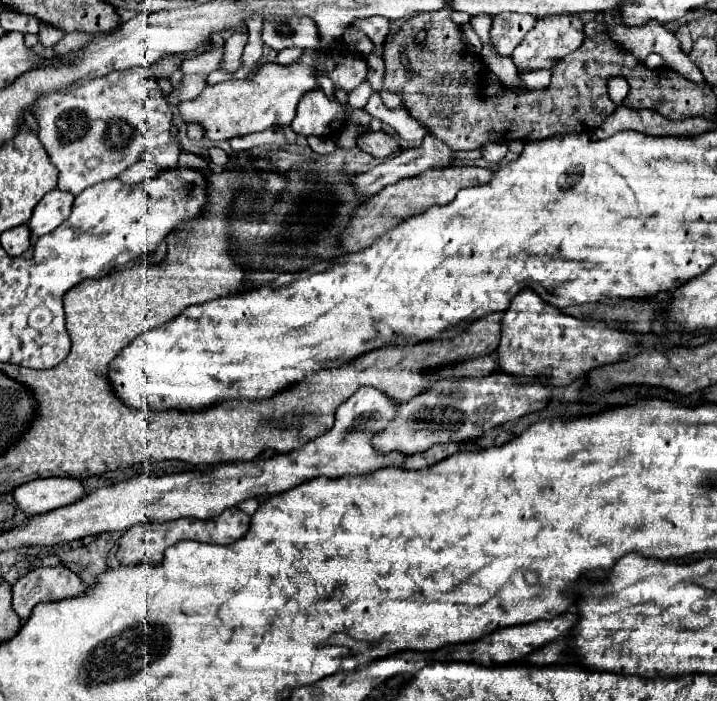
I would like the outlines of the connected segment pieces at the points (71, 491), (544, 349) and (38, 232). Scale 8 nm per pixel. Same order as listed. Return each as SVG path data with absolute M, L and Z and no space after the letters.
M45 478L17 486L13 496L19 510L23 510L27 516L35 516L77 502L85 496L85 488L75 478Z
M533 290L519 292L501 322L501 342L497 356L501 356L499 370L517 378L519 384L539 380L549 386L569 386L575 378L583 378L593 368L613 364L621 354L637 346L639 334L625 332L617 324L599 320L585 320L561 314L547 306Z
M51 190L43 196L43 200L33 208L33 216L29 220L29 230L35 236L43 236L55 230L59 224L65 222L73 206L73 196L69 192Z

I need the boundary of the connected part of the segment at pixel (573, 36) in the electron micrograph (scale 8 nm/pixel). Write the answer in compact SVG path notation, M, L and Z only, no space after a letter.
M555 16L555 18L537 18L535 28L529 30L523 42L513 50L511 60L517 66L517 72L531 72L539 68L551 68L563 56L575 52L583 44L583 22L579 16Z

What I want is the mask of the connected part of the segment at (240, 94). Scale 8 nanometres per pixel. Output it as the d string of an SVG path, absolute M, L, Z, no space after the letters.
M305 54L301 56L295 64L289 66L279 66L279 64L263 64L255 70L253 78L247 80L225 80L213 86L207 86L195 100L181 102L179 112L185 124L199 124L205 130L207 140L211 142L221 142L221 140L231 140L235 136L245 136L253 132L267 130L271 126L289 126L289 122L295 118L295 108L301 96L309 90L317 88L315 80L315 54Z

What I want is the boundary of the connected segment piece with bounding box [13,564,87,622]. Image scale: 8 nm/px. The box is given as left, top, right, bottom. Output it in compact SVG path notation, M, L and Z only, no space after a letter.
M63 564L35 568L21 576L13 586L13 608L25 622L35 604L79 596L85 590L87 586L79 580L79 576Z

